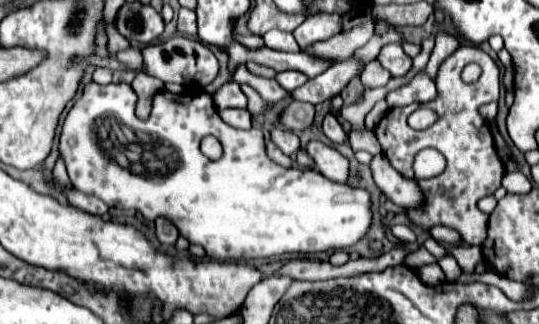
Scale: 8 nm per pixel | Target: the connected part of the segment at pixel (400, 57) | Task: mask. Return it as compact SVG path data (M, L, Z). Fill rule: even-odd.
M388 43L380 49L377 57L380 65L384 69L388 69L394 77L402 77L408 73L408 69L412 67L412 59L404 53L402 43Z

